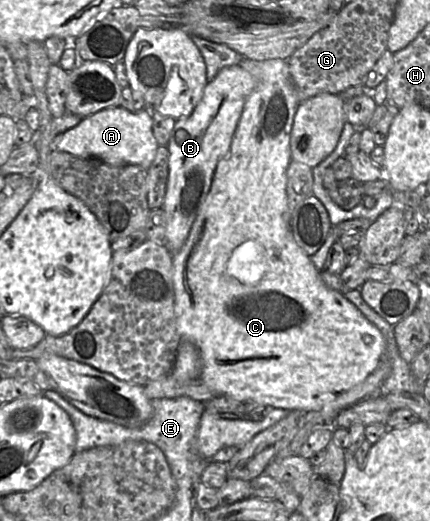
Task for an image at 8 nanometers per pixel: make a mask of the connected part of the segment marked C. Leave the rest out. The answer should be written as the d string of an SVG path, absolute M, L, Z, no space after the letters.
M242 59L239 65L254 77L255 88L246 100L229 153L217 165L210 190L192 226L190 235L183 247L173 255L178 345L181 341L186 340L197 347L202 360L202 371L199 379L217 396L229 396L238 401L255 402L262 406L271 406L287 411L333 411L337 414L367 396L380 396L380 386L391 370L386 341L381 331L341 292L335 292L322 283L320 272L314 268L310 257L296 244L291 226L284 218L286 172L291 162L290 136L294 116L300 103L296 89L289 77L286 60L255 61Z

